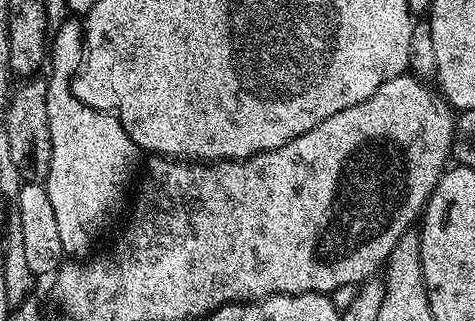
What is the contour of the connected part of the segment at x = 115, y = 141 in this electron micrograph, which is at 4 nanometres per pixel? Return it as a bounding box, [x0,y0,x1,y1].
[42,21,142,256]

